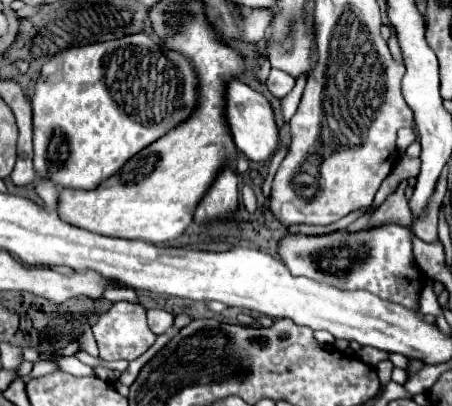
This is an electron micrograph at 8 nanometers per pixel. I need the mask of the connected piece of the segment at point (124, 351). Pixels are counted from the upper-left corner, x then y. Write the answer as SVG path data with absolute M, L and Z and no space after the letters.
M126 301L114 303L106 313L102 313L92 331L100 349L100 357L104 361L118 361L118 359L132 361L140 357L156 341L156 335L146 325L146 309L142 305Z

